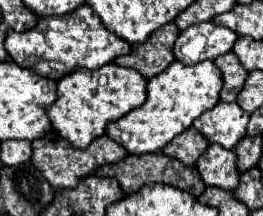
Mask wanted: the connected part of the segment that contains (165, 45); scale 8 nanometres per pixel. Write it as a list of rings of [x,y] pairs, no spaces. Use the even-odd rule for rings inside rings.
[[[167,23],[165,27],[155,31],[145,43],[133,45],[131,55],[117,57],[115,63],[121,67],[131,67],[139,71],[143,77],[151,79],[153,75],[159,75],[161,71],[165,71],[171,65],[171,61],[175,61],[173,43],[177,35],[179,35],[179,29],[175,27],[175,23]]]

